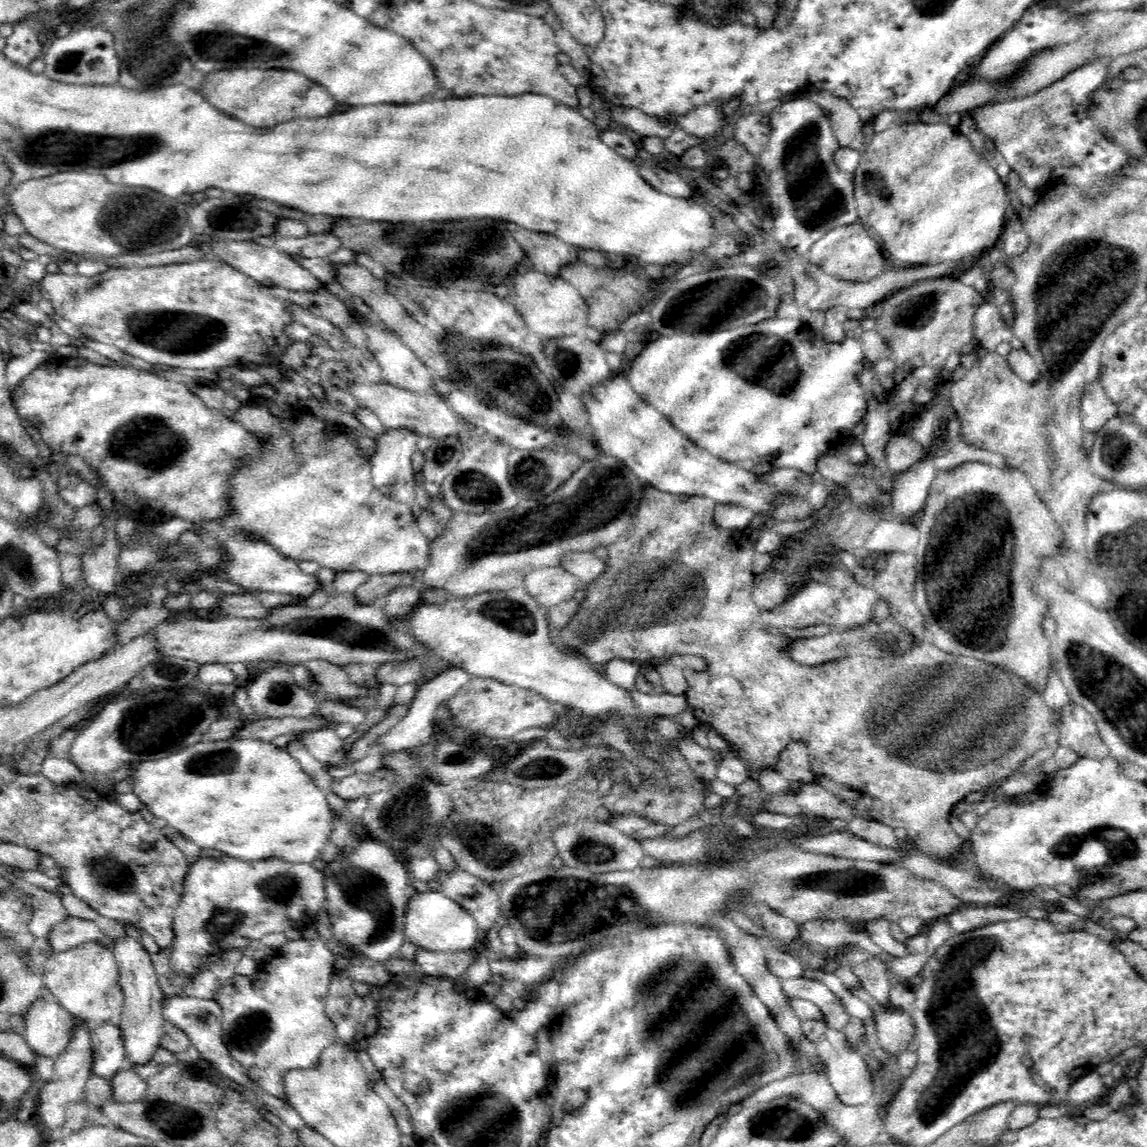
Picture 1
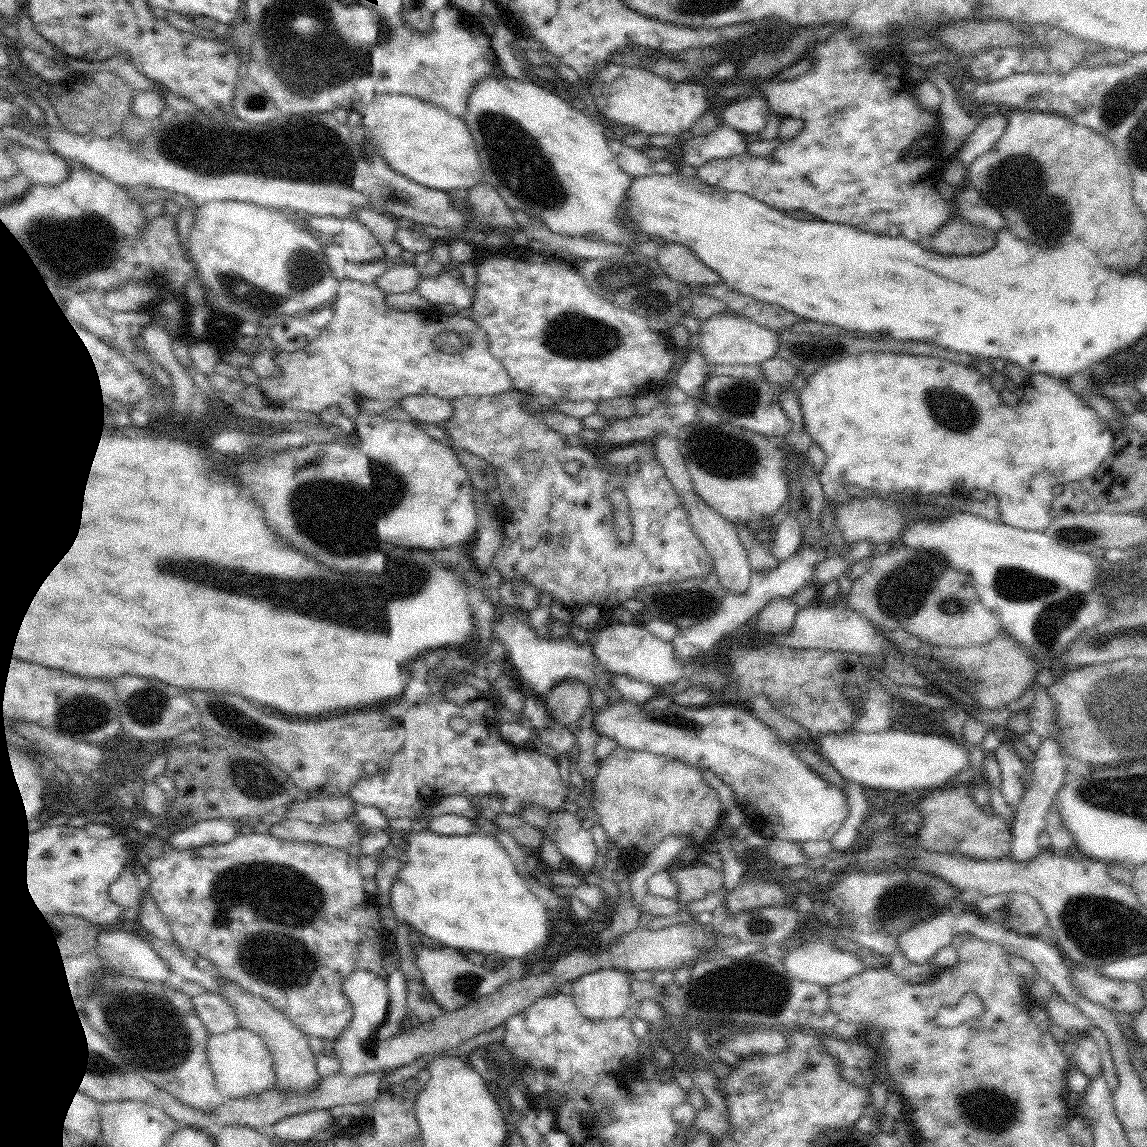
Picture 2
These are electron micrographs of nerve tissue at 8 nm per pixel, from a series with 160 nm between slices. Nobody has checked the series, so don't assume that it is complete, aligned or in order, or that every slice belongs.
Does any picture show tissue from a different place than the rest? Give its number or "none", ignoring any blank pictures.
none

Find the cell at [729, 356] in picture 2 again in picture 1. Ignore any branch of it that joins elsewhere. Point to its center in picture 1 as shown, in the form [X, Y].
[550, 307]

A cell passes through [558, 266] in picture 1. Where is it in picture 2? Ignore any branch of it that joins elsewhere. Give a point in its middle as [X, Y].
[679, 261]

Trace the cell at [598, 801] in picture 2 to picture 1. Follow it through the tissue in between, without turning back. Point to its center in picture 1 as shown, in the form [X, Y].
[492, 710]

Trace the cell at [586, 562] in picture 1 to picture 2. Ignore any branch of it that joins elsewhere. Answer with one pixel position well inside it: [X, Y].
[781, 615]

